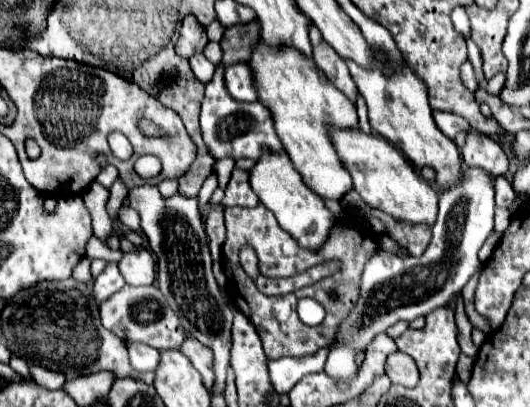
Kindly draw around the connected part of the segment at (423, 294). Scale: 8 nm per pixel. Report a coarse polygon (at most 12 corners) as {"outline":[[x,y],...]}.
{"outline":[[492,181],[440,195],[424,255],[384,247],[324,365],[336,383],[398,321],[454,307],[494,231]]}

